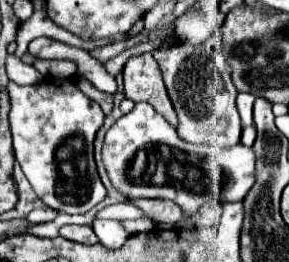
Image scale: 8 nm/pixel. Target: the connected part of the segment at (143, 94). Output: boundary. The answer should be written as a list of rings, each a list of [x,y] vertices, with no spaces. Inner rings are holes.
[[[138,54],[128,58],[124,66],[124,96],[134,102],[148,102],[172,124],[172,128],[178,126],[176,112],[160,76],[160,66],[156,60],[152,60],[152,54]]]

